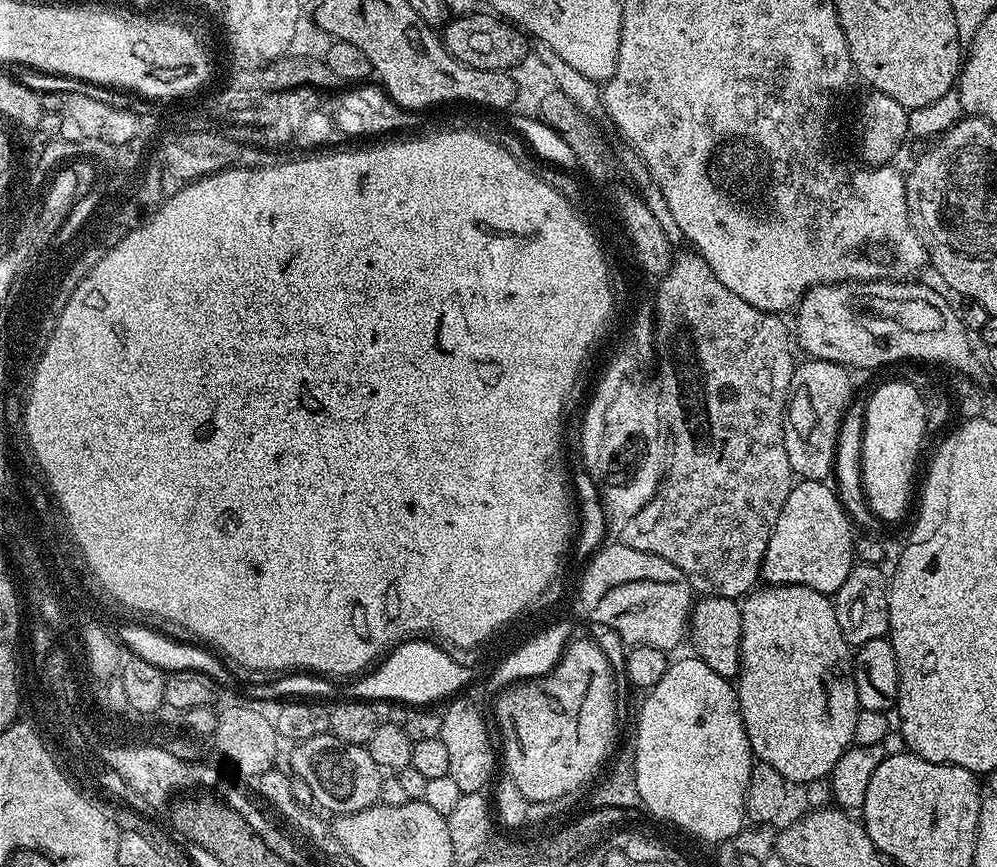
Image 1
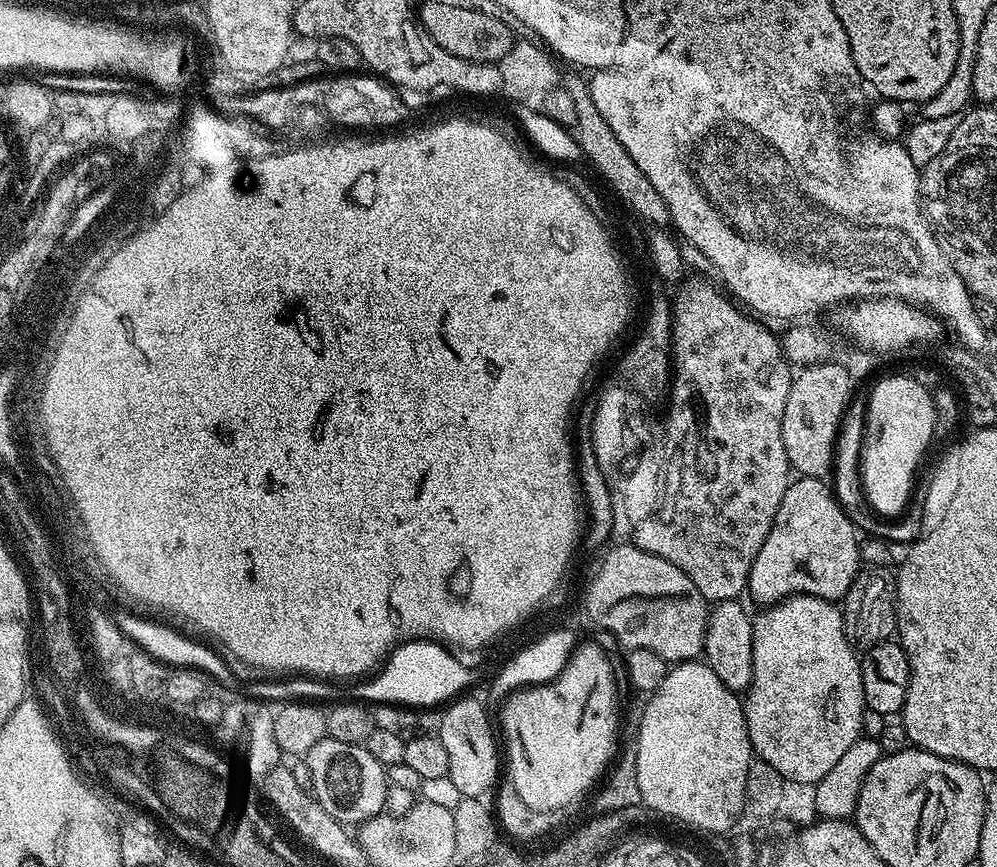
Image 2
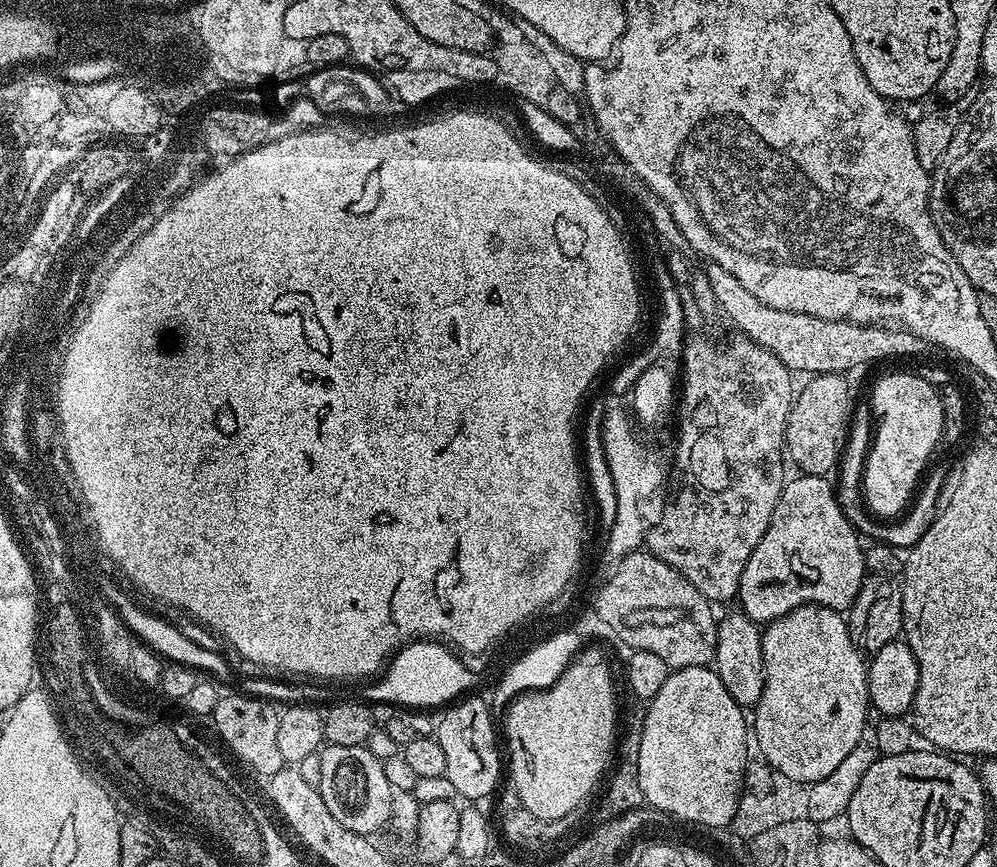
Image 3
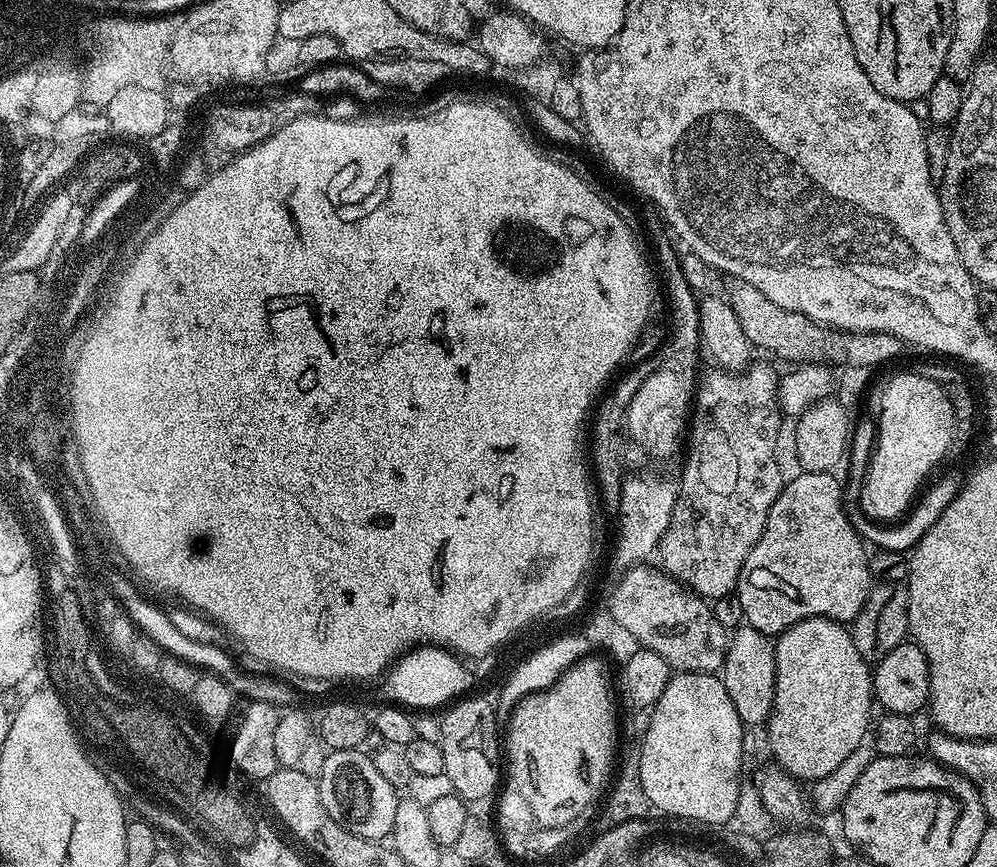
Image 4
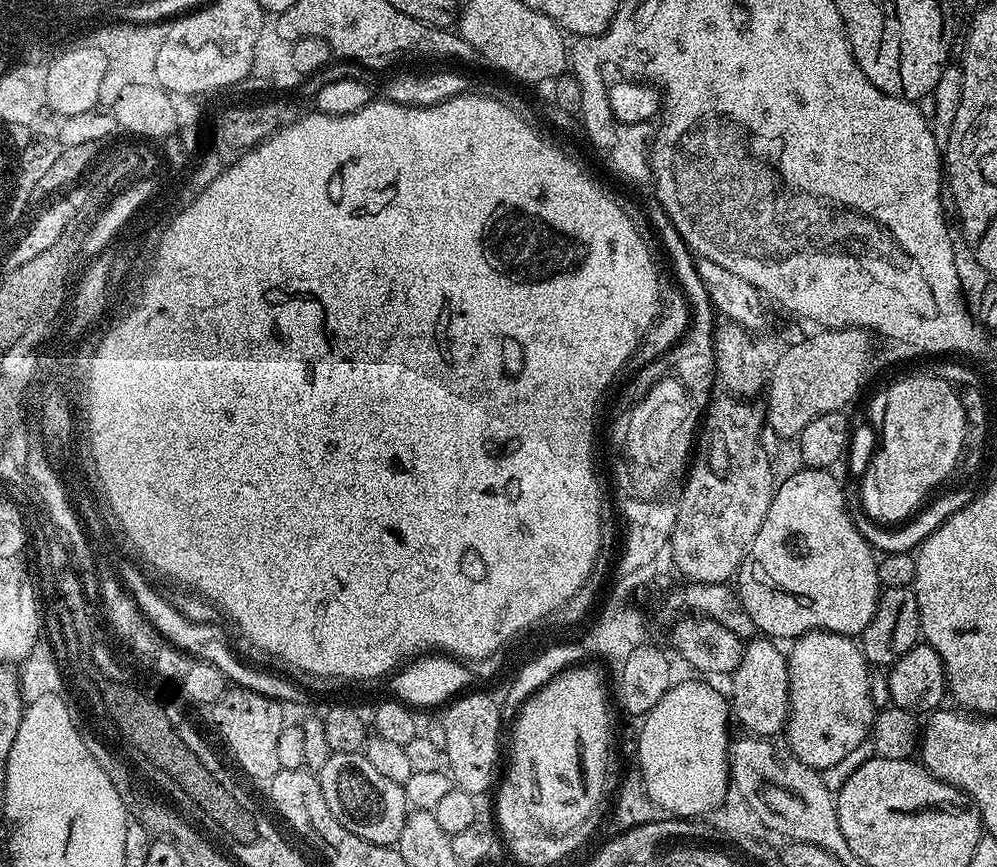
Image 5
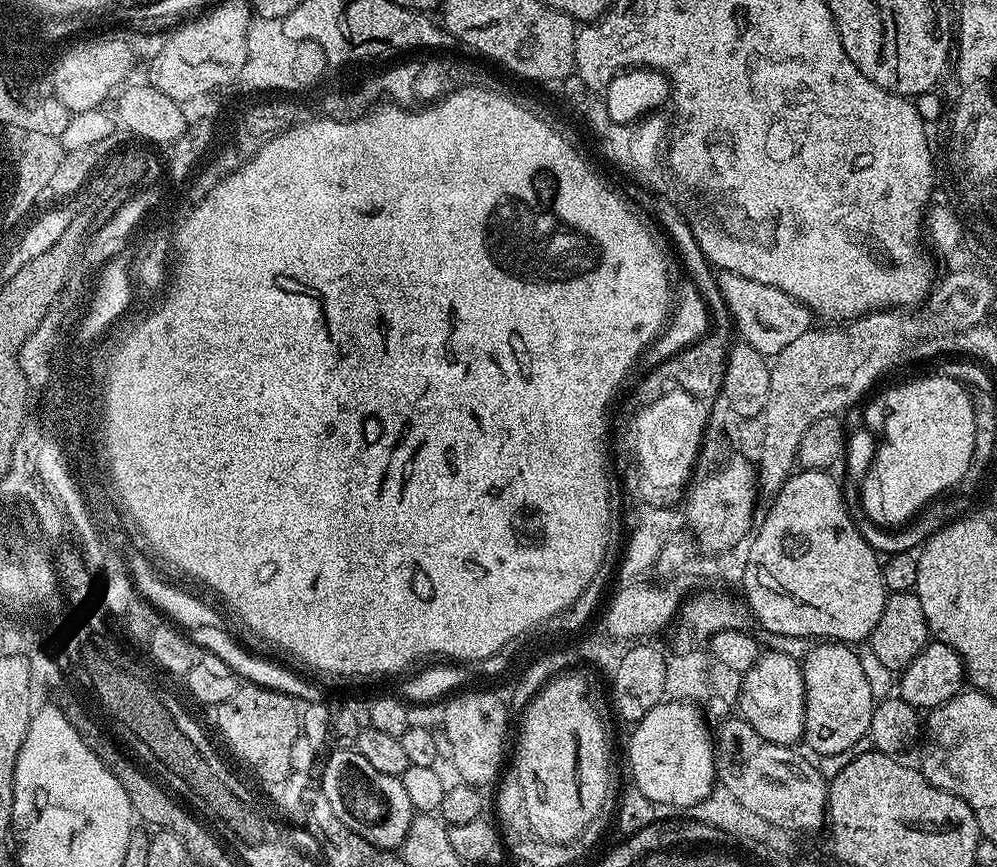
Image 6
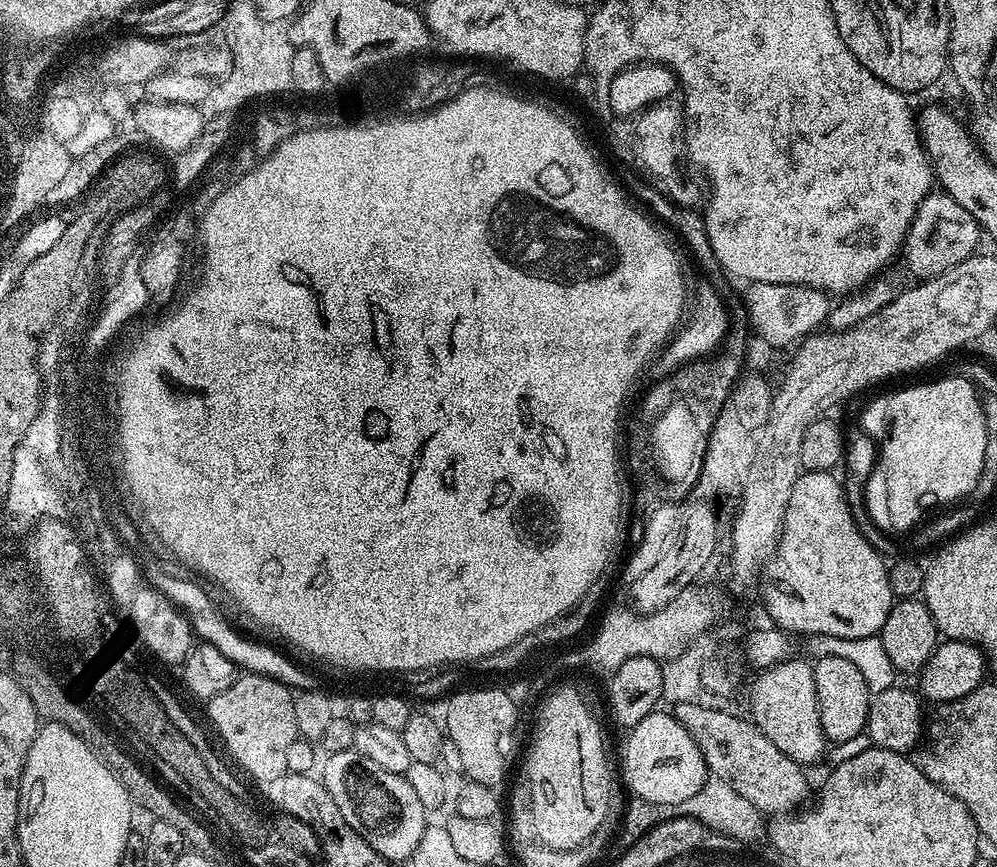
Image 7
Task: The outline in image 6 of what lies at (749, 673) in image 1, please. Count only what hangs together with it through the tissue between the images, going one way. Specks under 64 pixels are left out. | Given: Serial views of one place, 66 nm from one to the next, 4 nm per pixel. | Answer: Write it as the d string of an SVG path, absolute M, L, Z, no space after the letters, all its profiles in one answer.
M820 642L809 647L802 661L804 670L804 735L803 743L808 743L816 751L817 757L839 754L858 742L871 730L871 716L874 701L870 694L870 682L862 670L862 662L855 647L839 642Z

